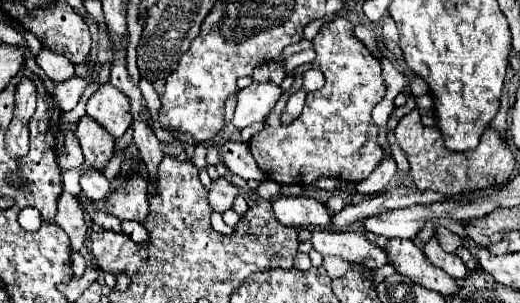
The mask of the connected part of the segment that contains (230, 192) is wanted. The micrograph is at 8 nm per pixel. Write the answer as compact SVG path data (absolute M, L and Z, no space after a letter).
M220 177L218 181L212 181L212 187L208 189L208 201L214 211L224 213L224 211L232 209L232 201L238 193L240 193L238 187L234 187L228 179Z

